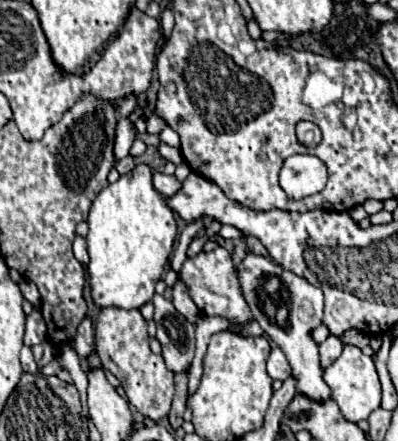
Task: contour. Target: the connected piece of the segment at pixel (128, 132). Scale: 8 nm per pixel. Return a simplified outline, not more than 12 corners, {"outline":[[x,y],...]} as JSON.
{"outline":[[138,107],[128,119],[116,123],[114,159],[116,163],[128,155],[134,135],[132,123],[144,109]]}

